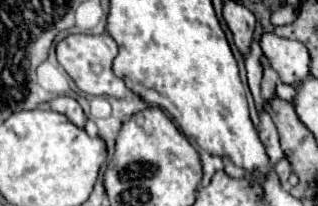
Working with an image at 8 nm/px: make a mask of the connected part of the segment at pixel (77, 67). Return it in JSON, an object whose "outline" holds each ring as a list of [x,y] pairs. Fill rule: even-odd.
{"outline":[[[75,33],[75,35],[67,35],[63,41],[57,43],[55,47],[57,53],[57,61],[59,65],[67,71],[67,75],[73,79],[73,83],[87,95],[107,95],[107,97],[115,97],[115,99],[123,99],[133,95],[125,83],[113,75],[111,71],[111,63],[117,55],[117,43],[111,39],[109,33],[101,33],[101,35],[83,35],[83,33]]]}

